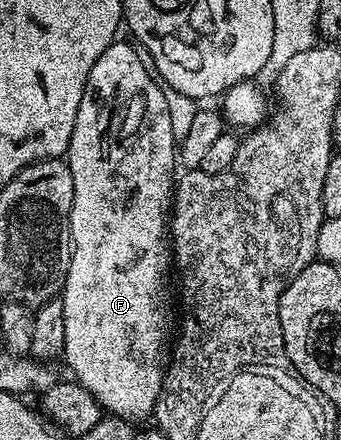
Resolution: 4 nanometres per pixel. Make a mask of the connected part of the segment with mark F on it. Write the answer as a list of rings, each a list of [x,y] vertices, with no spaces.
[[[122,40],[114,41],[100,56],[100,60],[96,60],[96,64],[92,64],[92,72],[88,72],[88,80],[84,84],[84,96],[80,100],[80,112],[76,112],[76,128],[72,128],[72,140],[70,141],[70,149],[68,151],[68,161],[70,164],[70,171],[72,172],[72,188],[74,189],[72,212],[70,213],[70,245],[72,249],[70,251],[70,267],[66,273],[66,284],[62,288],[60,297],[64,304],[64,359],[66,358],[67,364],[70,365],[71,372],[74,373],[71,375],[73,375],[80,385],[84,388],[88,388],[88,392],[92,392],[92,396],[96,396],[96,400],[101,404],[103,411],[105,411],[107,415],[115,418],[127,418],[128,421],[137,423],[139,421],[138,418],[149,419],[151,415],[153,415],[154,405],[162,391],[162,377],[166,375],[168,359],[172,353],[172,334],[170,338],[170,286],[166,283],[166,277],[168,277],[169,274],[172,274],[172,250],[168,245],[168,223],[172,213],[172,199],[174,197],[174,187],[176,185],[176,173],[174,174],[174,170],[176,171],[176,139],[172,132],[172,119],[168,116],[168,103],[164,100],[162,86],[156,81],[151,67],[144,61],[143,55],[139,53],[129,41],[127,42],[128,43],[122,42]]]

